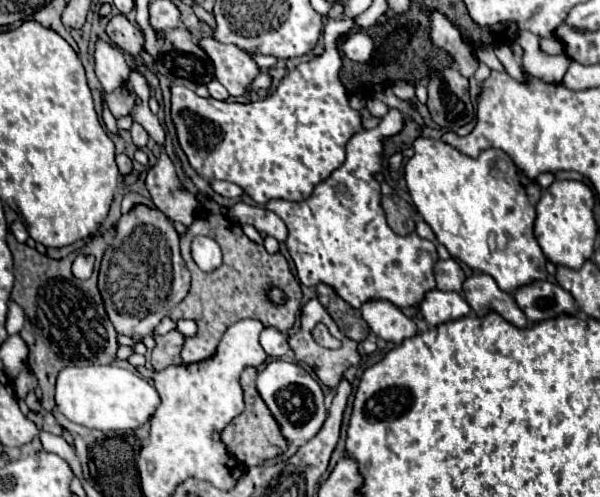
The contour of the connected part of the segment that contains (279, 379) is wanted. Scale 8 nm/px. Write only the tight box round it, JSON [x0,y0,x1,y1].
[256,360,326,448]

